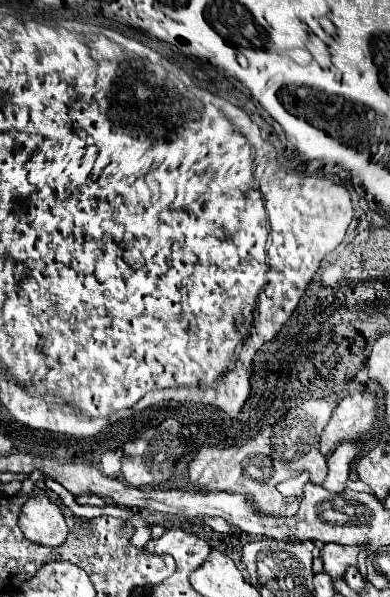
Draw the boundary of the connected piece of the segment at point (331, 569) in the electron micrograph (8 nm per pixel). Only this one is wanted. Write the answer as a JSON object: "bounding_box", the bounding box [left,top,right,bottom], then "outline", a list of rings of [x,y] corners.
{"bounding_box":[321,543,369,581],"outline":[[[325,543],[321,547],[321,559],[323,559],[323,571],[331,577],[331,581],[337,581],[345,575],[347,567],[357,567],[357,557],[361,551],[367,551],[369,547],[361,545],[339,545],[339,543]]]}

